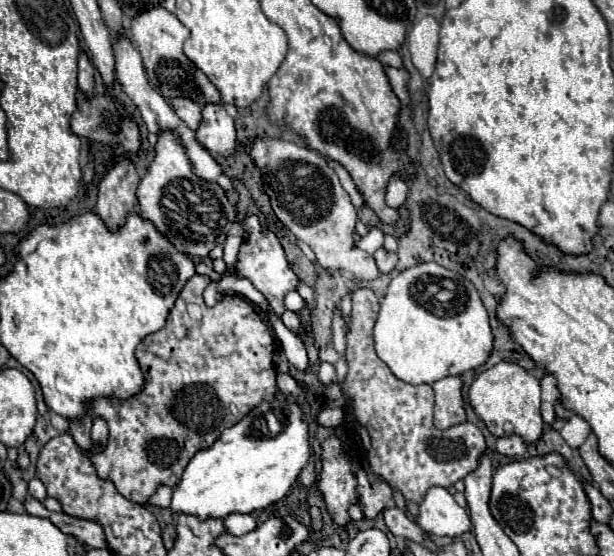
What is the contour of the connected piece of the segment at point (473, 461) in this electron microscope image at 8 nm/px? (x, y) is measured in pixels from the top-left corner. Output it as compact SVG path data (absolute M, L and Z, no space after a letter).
M355 289L351 299L353 321L347 331L345 351L349 373L343 383L333 383L325 387L323 393L327 395L329 405L347 411L347 421L353 421L361 437L371 471L391 487L397 487L407 501L419 503L429 487L439 485L449 489L475 471L487 449L485 437L473 423L453 425L447 431L439 431L433 425L434 391L431 391L431 385L409 385L399 381L375 353L373 325L379 309L375 293L369 289Z

